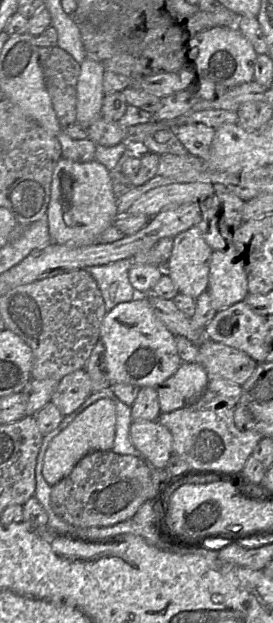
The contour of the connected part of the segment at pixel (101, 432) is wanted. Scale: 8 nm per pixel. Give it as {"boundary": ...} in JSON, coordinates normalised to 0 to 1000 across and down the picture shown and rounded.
{"boundary":[[[370,640],[286,663],[176,713],[161,729],[154,761],[187,780],[242,766],[315,729],[407,722],[425,687],[425,653],[407,640]]]}

